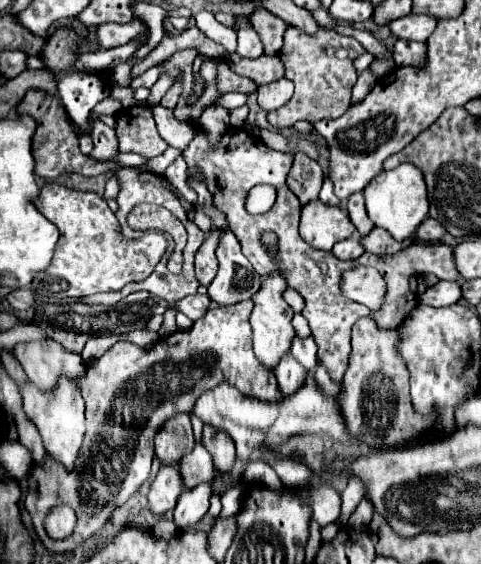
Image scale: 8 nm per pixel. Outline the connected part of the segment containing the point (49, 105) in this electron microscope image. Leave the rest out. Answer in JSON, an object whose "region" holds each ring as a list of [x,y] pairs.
{"region":[[[30,89],[26,93],[26,97],[22,99],[22,103],[16,107],[18,113],[24,113],[24,115],[30,115],[36,119],[38,123],[38,129],[34,133],[34,139],[32,139],[32,155],[36,159],[36,175],[44,177],[46,181],[54,181],[58,179],[62,173],[78,173],[78,175],[86,175],[86,177],[92,177],[92,175],[100,175],[100,173],[106,173],[108,169],[116,171],[120,167],[132,167],[132,165],[146,165],[148,159],[142,157],[142,155],[118,155],[116,161],[106,161],[106,163],[96,163],[94,159],[90,159],[88,155],[82,155],[80,149],[78,149],[78,135],[74,131],[74,123],[70,121],[62,101],[58,99],[58,95],[50,95],[46,91],[36,91],[36,89]]]}

